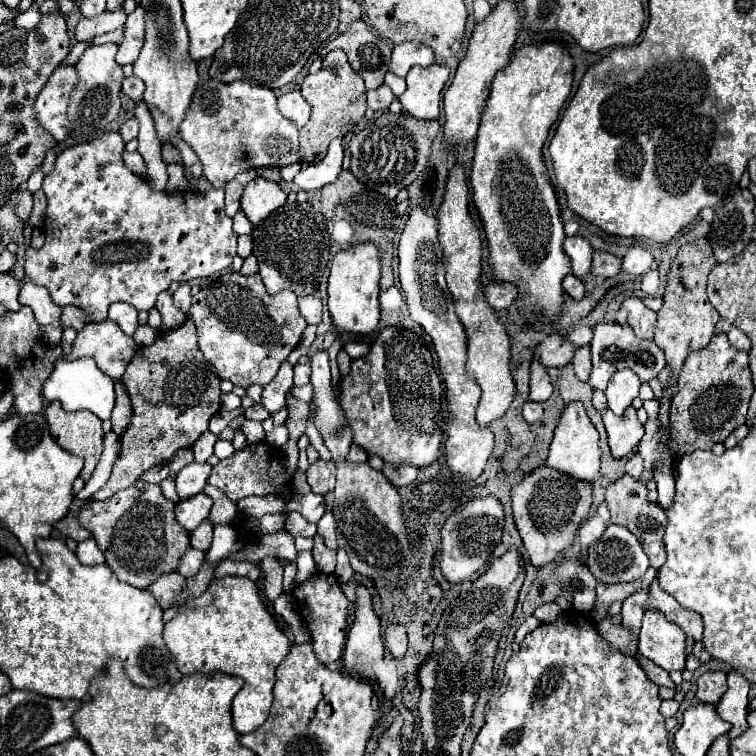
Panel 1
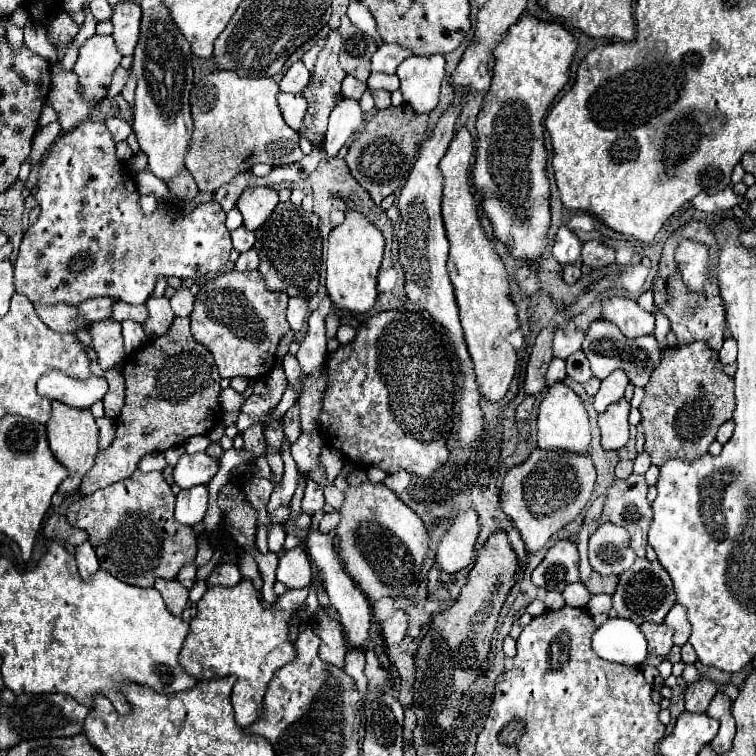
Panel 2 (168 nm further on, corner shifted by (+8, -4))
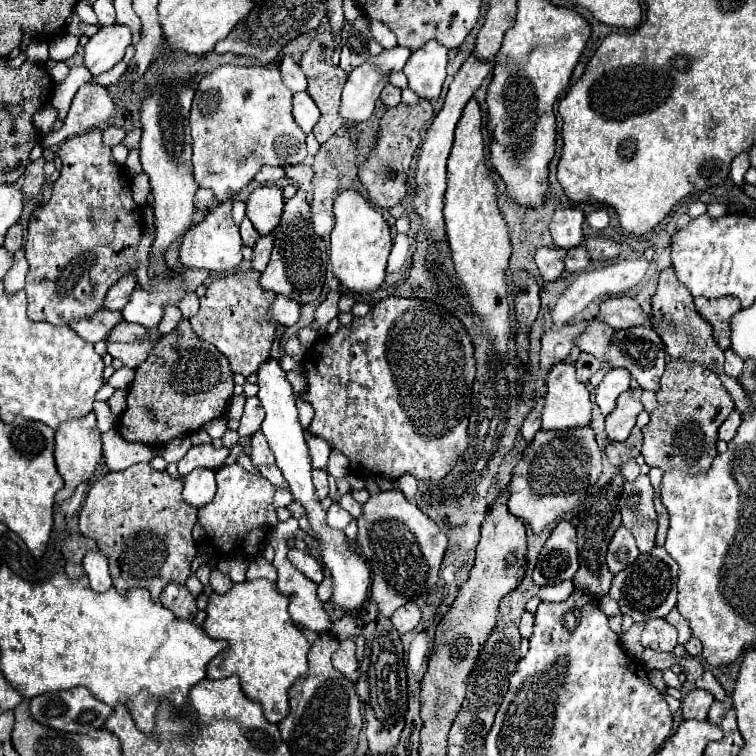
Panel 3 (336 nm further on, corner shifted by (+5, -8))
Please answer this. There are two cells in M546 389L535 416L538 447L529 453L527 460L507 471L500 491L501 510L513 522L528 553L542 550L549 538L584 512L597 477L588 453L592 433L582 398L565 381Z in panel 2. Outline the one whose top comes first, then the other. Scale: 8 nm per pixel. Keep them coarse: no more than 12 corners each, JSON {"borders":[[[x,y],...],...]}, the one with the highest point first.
{"borders":[[[558,381],[536,410],[538,448],[587,454],[582,398]],[[536,448],[501,510],[528,553],[584,512],[589,453]]]}

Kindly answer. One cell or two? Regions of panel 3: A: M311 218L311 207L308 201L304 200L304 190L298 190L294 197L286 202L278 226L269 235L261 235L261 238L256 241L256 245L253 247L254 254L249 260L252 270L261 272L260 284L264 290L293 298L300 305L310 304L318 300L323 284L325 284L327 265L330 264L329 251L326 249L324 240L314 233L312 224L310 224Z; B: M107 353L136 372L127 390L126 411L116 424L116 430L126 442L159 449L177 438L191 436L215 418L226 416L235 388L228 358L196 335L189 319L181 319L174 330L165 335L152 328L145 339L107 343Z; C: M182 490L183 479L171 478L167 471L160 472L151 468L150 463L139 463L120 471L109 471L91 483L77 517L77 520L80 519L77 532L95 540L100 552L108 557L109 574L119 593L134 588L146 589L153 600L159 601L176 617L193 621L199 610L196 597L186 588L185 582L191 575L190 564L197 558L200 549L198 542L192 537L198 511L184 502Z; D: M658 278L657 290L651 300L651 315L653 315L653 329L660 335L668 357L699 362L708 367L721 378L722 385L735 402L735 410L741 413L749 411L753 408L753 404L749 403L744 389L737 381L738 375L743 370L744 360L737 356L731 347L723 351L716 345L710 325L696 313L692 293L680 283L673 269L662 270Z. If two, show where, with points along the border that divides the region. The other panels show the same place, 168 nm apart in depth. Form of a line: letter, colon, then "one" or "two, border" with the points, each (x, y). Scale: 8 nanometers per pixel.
A: two, border (271, 234), (274, 239), (273, 245), (267, 264), (261, 272)
B: two, border (161, 335), (155, 341), (147, 357), (135, 369)
C: two, border (184, 584), (168, 583), (161, 590), (158, 596), (159, 600)
D: two, border (725, 351), (723, 369), (729, 375), (736, 378)

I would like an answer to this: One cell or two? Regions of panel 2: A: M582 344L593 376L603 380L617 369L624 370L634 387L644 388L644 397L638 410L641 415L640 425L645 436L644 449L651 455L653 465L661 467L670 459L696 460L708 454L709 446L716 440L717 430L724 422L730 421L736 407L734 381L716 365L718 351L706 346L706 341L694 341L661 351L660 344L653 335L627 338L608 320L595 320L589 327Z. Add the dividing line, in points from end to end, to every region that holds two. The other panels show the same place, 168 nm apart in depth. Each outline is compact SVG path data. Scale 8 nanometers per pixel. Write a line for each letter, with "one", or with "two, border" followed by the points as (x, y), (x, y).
A: two, border (662, 352), (652, 370), (644, 387)

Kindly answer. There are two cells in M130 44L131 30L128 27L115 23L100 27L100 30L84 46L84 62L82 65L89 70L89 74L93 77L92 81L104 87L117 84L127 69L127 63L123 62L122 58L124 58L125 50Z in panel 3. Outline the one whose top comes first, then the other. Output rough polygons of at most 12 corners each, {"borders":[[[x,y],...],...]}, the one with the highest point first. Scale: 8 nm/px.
{"borders":[[[100,27],[84,46],[92,77],[122,61],[131,30]],[[120,61],[92,81],[104,87],[117,84],[125,75],[127,63]]]}

